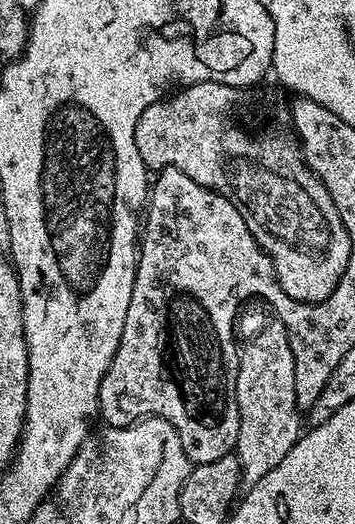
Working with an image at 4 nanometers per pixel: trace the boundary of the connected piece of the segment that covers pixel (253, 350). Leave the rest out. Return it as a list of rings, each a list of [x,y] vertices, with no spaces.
[[[271,318],[254,337],[240,348],[238,373],[236,374],[236,406],[238,407],[238,447],[236,455],[238,465],[242,467],[243,485],[249,486],[260,482],[288,450],[298,441],[298,415],[300,409],[296,402],[296,366],[292,358],[292,346],[288,342],[288,330],[281,320]]]

